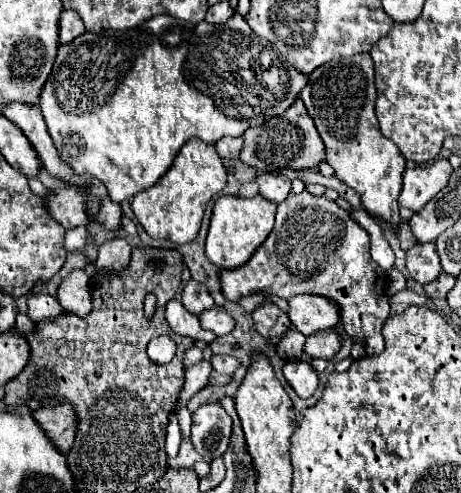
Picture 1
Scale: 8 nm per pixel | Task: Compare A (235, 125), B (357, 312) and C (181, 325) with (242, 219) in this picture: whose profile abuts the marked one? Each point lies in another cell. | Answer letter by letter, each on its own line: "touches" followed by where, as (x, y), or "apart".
A: apart
B: touches (258, 247)
C: apart

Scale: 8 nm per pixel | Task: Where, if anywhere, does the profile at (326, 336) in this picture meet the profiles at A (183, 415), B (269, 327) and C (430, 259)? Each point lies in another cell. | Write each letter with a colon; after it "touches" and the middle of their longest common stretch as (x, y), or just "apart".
A: apart
B: apart
C: apart

